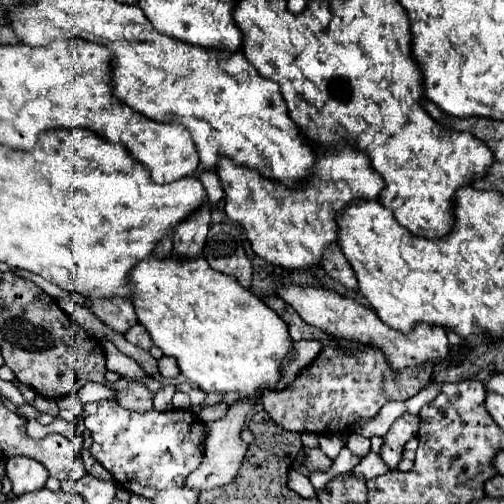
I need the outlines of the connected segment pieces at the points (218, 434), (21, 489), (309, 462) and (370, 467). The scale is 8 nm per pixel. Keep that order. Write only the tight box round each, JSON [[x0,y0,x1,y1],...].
[[186,398,254,490],[6,456,48,496],[302,448,332,472],[352,452,388,480]]

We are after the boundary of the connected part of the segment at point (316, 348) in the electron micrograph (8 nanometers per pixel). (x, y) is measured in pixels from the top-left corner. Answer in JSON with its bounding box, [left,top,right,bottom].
[266,340,322,390]

